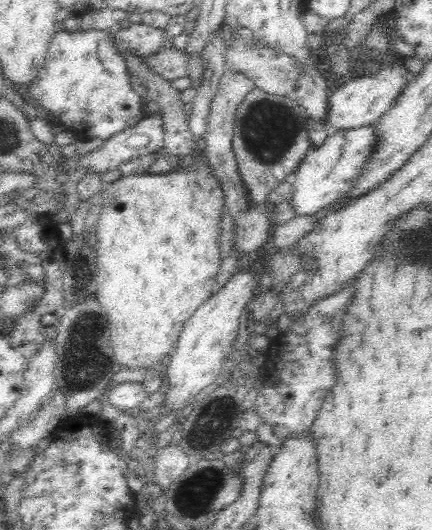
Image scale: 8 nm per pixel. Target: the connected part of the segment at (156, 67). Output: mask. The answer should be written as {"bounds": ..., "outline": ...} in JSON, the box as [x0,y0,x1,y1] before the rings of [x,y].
{"bounds":[144,48,188,85],"outline":[[[162,48],[158,52],[145,56],[144,65],[166,81],[176,85],[184,84],[188,69],[188,60],[183,50]]]}

